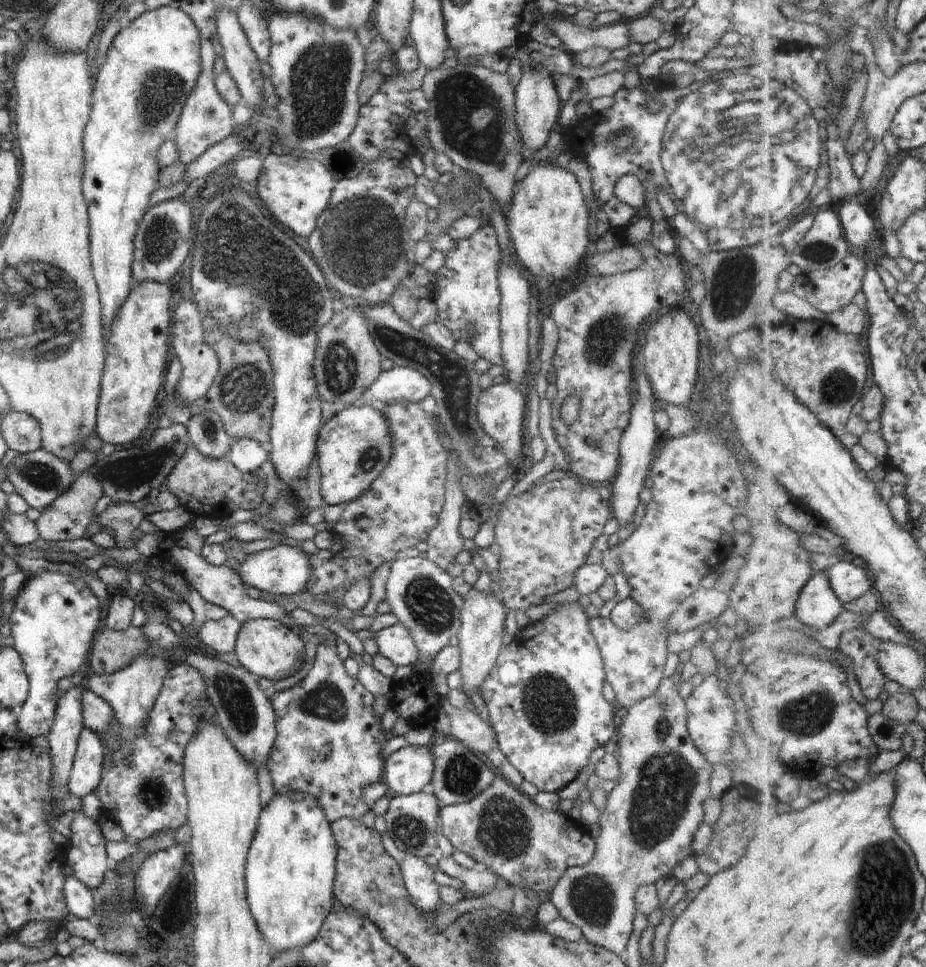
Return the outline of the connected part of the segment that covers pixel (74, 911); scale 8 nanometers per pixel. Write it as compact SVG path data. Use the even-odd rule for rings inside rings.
M67 876L64 880L63 894L70 917L92 920L95 912L93 891L78 878Z

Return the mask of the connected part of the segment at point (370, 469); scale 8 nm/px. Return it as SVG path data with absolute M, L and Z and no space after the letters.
M379 407L339 408L331 420L324 423L317 435L315 456L320 465L320 496L328 505L356 500L370 489L372 482L384 471L392 456L392 436L388 420Z

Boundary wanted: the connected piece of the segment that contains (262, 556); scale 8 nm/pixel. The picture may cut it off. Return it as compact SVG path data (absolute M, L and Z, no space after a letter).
M278 545L270 550L242 557L238 561L239 566L236 572L244 585L268 592L270 595L299 595L305 591L306 584L312 576L309 554L298 546Z

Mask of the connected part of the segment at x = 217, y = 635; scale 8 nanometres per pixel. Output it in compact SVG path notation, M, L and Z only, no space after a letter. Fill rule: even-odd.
M232 615L217 621L209 620L195 627L198 630L197 642L210 646L216 652L234 653L241 622Z

